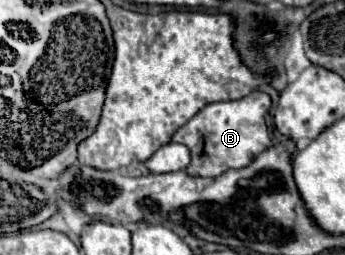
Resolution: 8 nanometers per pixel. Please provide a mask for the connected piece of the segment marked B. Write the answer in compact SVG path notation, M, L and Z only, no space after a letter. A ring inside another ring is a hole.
M251 92L249 96L235 102L215 102L211 106L205 106L173 136L173 142L181 142L191 150L191 164L187 172L191 176L213 178L225 172L227 168L247 166L261 150L271 146L265 118L263 118L269 108L271 108L271 100L263 92Z

